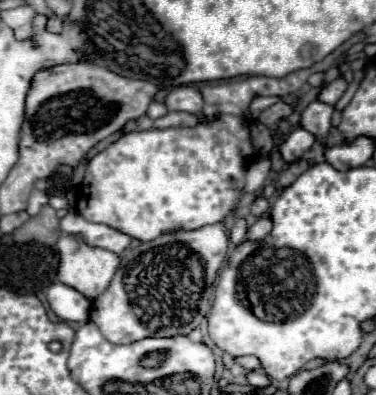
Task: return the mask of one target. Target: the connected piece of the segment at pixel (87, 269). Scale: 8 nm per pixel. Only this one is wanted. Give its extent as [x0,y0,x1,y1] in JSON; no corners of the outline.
[58,234,120,300]

